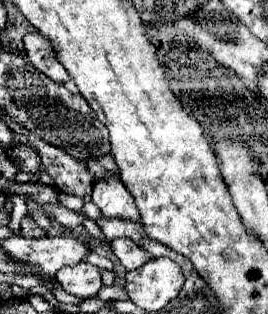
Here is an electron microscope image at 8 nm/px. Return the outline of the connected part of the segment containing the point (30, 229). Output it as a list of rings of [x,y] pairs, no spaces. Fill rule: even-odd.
[[[23,218],[23,222],[21,222],[21,234],[25,238],[41,238],[41,236],[45,236],[45,232],[31,218]]]

